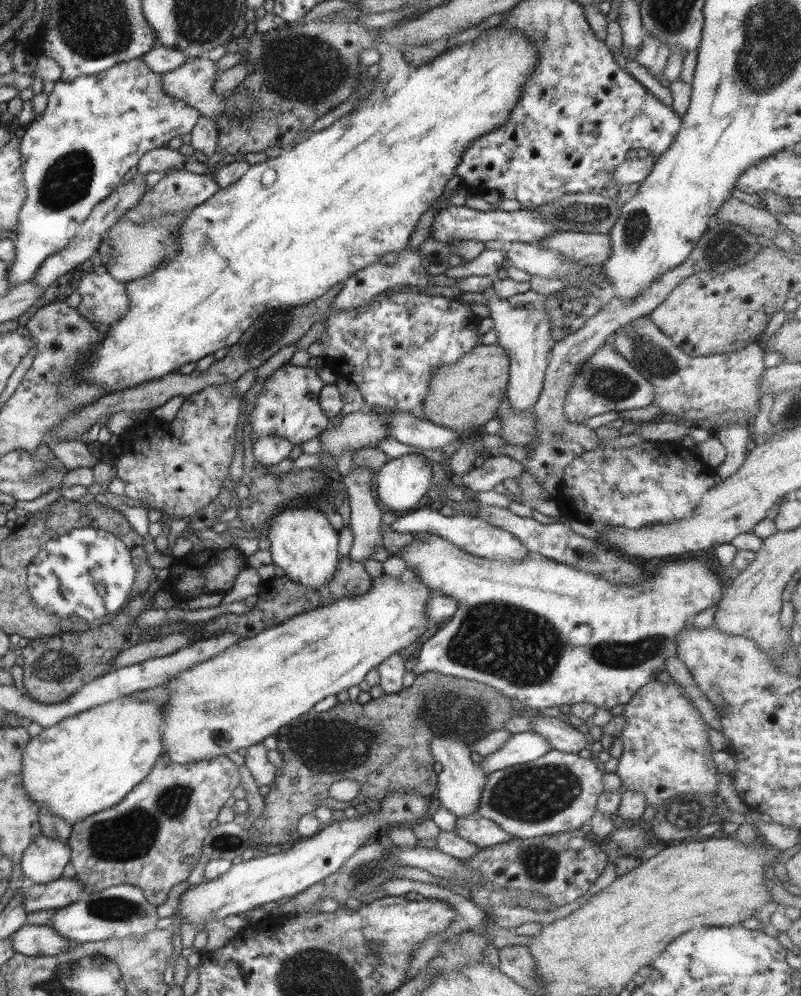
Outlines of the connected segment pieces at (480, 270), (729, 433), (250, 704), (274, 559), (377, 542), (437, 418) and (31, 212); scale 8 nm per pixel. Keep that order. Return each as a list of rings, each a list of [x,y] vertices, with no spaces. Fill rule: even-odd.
[[[483,249],[473,260],[469,260],[467,264],[461,264],[454,267],[449,267],[444,275],[447,278],[463,278],[469,275],[483,276],[487,274],[494,277],[501,262],[503,262],[504,253],[501,250]]]
[[[722,424],[712,431],[716,439],[723,445],[726,455],[719,464],[713,468],[718,480],[724,480],[733,474],[743,464],[747,450],[745,444],[749,440],[749,434],[743,424]]]
[[[382,573],[378,577],[372,578],[369,590],[365,594],[361,594],[361,596],[337,598],[337,600],[325,604],[325,606],[319,606],[315,610],[295,615],[279,625],[255,633],[255,636],[241,639],[239,644],[233,644],[225,648],[219,655],[213,656],[207,659],[207,661],[201,661],[201,663],[197,663],[193,667],[183,669],[183,671],[177,673],[175,677],[171,677],[164,684],[164,687],[167,688],[167,700],[161,704],[161,708],[163,708],[163,721],[159,725],[161,745],[163,746],[161,747],[161,753],[165,754],[175,764],[187,764],[187,762],[199,762],[199,760],[207,761],[209,758],[213,758],[213,756],[224,755],[227,752],[236,751],[238,748],[246,749],[251,744],[261,742],[267,736],[275,735],[283,725],[289,724],[291,721],[299,718],[299,716],[305,716],[306,712],[311,711],[315,703],[325,698],[325,696],[336,695],[349,687],[357,686],[371,668],[381,664],[391,654],[403,650],[413,641],[417,642],[421,636],[427,636],[433,630],[432,622],[424,616],[425,601],[429,600],[431,594],[433,594],[433,590],[423,586],[415,574],[404,573],[404,576],[398,579]]]
[[[306,503],[280,511],[268,526],[268,551],[272,564],[279,566],[291,582],[304,588],[320,588],[331,580],[333,570],[336,570],[338,531],[329,524],[327,517]]]
[[[352,465],[349,473],[342,478],[342,483],[347,489],[348,504],[350,506],[349,525],[352,533],[352,545],[348,552],[348,557],[354,561],[371,559],[370,554],[373,553],[377,546],[383,546],[380,530],[381,510],[375,504],[375,496],[373,495],[374,486],[370,485],[375,471],[369,468],[358,468]]]
[[[498,345],[471,348],[452,364],[441,364],[432,371],[428,390],[419,409],[425,420],[443,428],[466,434],[480,429],[494,418],[508,384],[509,362],[506,351]]]
[[[142,57],[71,82],[54,82],[45,110],[20,140],[27,197],[14,230],[16,255],[8,265],[11,284],[32,280],[50,254],[65,248],[93,206],[107,198],[145,152],[192,130],[199,111],[162,90],[161,76],[151,72]]]

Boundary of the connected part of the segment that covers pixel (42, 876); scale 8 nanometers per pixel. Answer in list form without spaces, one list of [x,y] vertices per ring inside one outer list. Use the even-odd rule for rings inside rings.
[[[42,834],[28,847],[21,859],[21,869],[26,883],[48,884],[58,880],[65,865],[70,862],[70,849],[67,841],[47,839]]]

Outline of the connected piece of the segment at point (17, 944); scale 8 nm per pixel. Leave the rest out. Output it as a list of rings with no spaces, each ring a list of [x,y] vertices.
[[[25,923],[11,935],[14,953],[22,956],[56,956],[64,952],[69,945],[75,944],[47,925],[30,925]]]

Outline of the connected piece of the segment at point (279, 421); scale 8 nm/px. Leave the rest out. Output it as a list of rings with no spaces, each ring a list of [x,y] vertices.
[[[285,364],[277,368],[265,382],[261,392],[255,398],[255,408],[249,423],[253,430],[252,441],[257,437],[277,435],[299,445],[310,438],[318,436],[330,426],[326,415],[318,404],[318,395],[324,387],[314,369]]]

